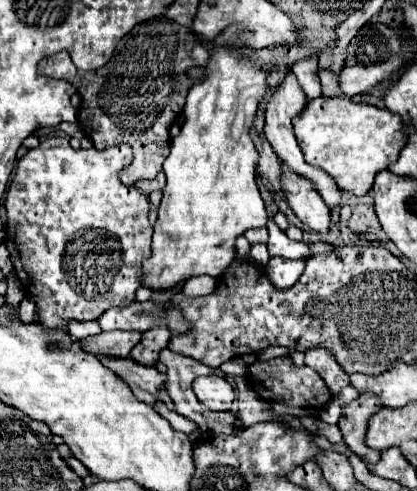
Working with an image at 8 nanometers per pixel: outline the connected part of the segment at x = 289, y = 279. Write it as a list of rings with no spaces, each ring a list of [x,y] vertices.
[[[271,257],[267,263],[267,275],[271,283],[279,289],[289,289],[301,277],[305,269],[305,259],[285,259],[285,257]]]

